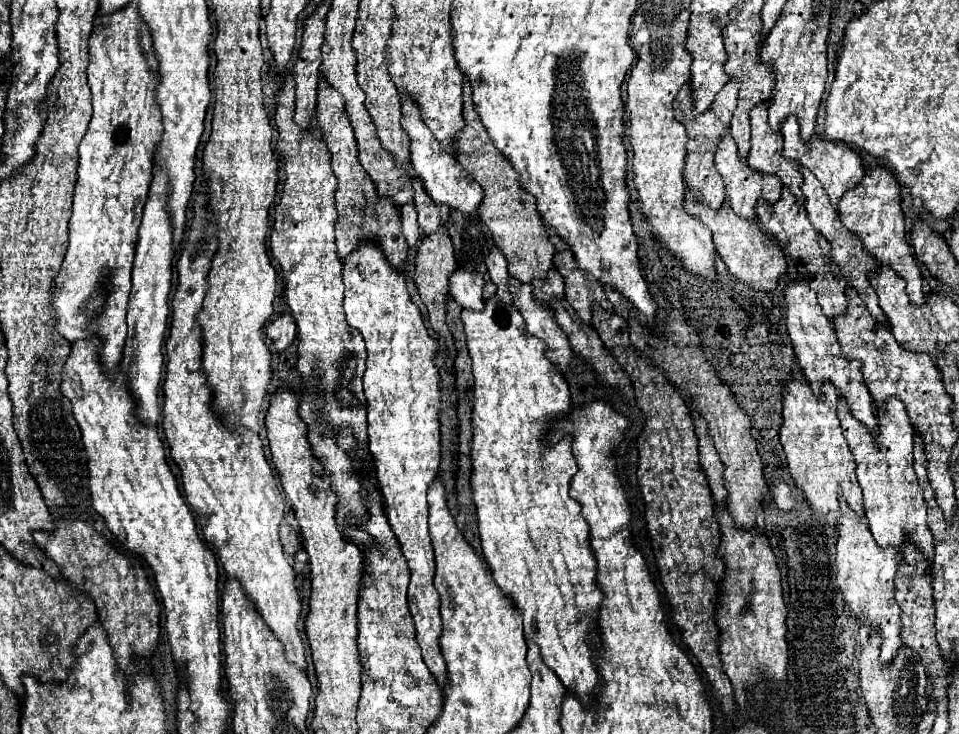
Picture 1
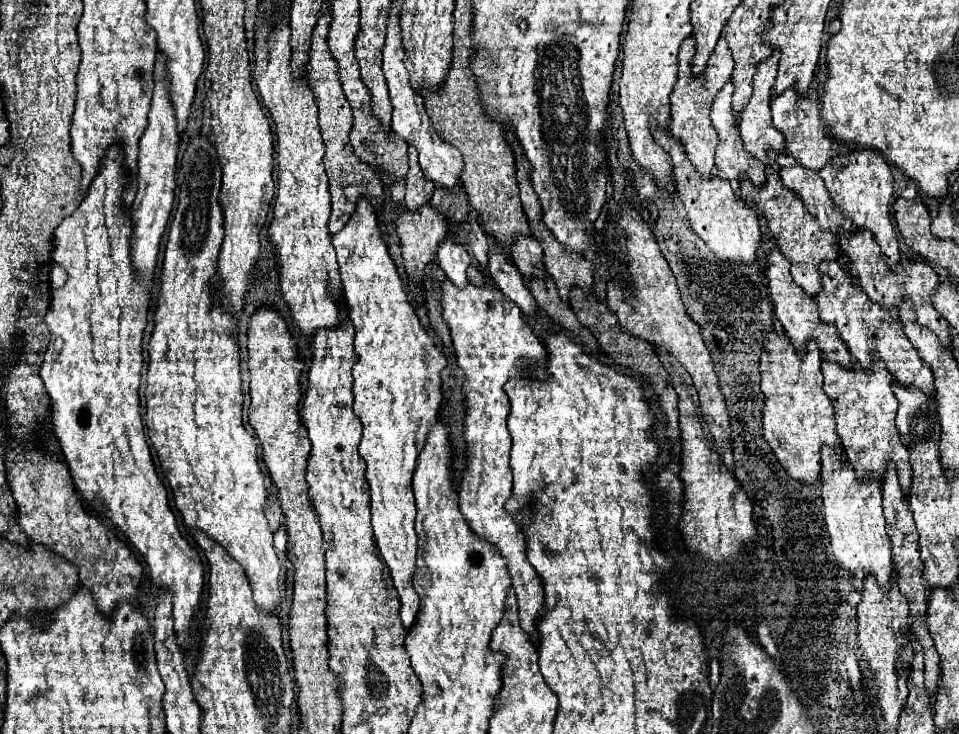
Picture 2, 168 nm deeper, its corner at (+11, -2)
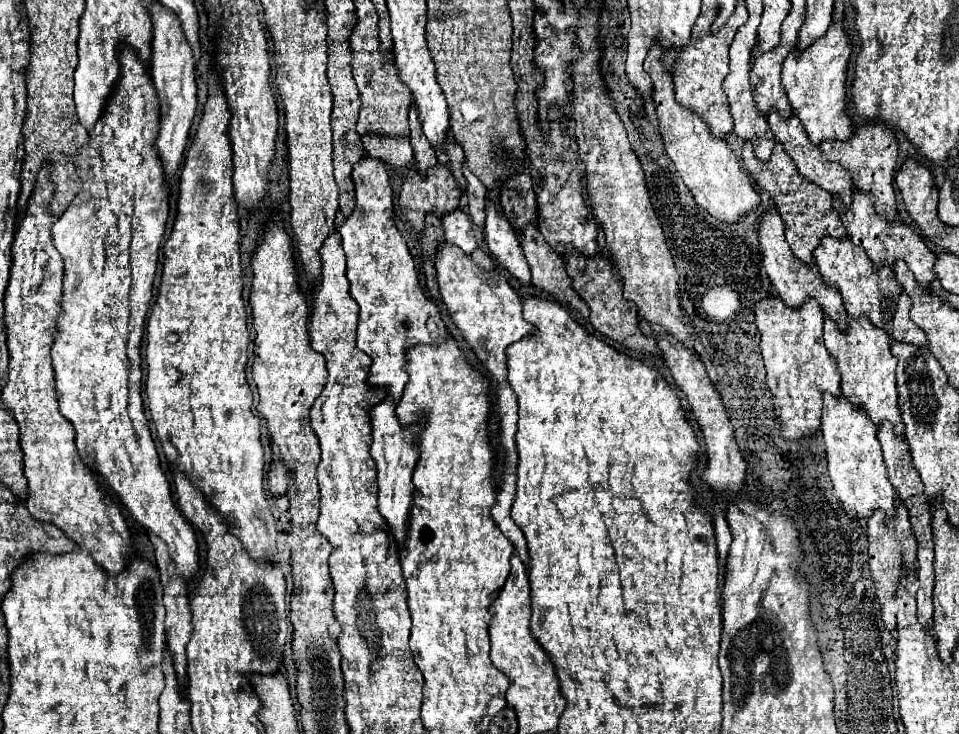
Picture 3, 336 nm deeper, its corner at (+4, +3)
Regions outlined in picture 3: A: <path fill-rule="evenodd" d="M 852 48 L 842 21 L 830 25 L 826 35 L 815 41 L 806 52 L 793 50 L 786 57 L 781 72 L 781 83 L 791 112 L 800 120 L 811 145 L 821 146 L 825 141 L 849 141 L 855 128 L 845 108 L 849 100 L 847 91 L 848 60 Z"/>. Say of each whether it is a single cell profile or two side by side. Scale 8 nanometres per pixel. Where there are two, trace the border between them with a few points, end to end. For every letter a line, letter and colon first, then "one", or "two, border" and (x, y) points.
A: one

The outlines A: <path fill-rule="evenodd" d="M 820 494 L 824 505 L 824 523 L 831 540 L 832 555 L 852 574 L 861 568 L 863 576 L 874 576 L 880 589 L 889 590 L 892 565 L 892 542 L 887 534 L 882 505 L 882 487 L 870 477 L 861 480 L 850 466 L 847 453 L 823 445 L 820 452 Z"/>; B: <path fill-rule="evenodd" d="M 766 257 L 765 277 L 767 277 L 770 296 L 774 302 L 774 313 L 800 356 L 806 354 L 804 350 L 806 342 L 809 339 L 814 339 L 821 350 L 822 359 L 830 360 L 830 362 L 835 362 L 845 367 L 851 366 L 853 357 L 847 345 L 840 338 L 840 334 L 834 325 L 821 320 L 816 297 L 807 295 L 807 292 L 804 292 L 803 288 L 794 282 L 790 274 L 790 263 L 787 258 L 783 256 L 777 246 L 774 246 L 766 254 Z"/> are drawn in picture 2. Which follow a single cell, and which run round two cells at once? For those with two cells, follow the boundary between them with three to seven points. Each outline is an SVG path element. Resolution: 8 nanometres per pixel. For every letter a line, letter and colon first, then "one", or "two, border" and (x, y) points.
A: one
B: one

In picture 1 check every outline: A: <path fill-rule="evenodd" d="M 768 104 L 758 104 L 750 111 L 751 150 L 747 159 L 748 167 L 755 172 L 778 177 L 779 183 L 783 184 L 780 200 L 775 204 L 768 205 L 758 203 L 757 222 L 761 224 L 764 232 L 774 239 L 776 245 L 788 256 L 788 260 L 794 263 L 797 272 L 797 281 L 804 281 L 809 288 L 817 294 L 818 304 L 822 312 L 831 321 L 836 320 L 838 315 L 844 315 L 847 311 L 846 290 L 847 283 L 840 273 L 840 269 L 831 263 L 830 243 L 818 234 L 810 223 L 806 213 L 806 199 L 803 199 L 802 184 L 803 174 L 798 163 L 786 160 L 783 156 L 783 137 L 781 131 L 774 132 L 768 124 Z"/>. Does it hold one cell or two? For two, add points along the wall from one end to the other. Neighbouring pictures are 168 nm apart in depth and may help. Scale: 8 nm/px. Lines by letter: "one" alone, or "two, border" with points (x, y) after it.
A: two, border (783, 186), (789, 190), (795, 201), (804, 207)

